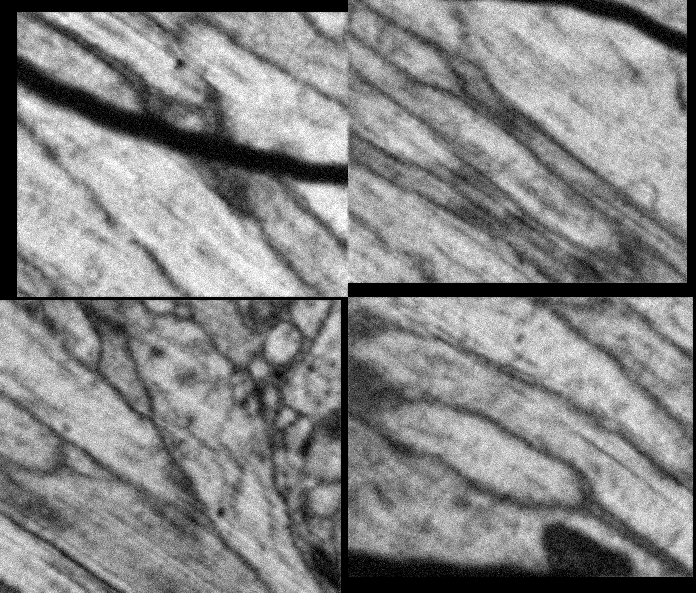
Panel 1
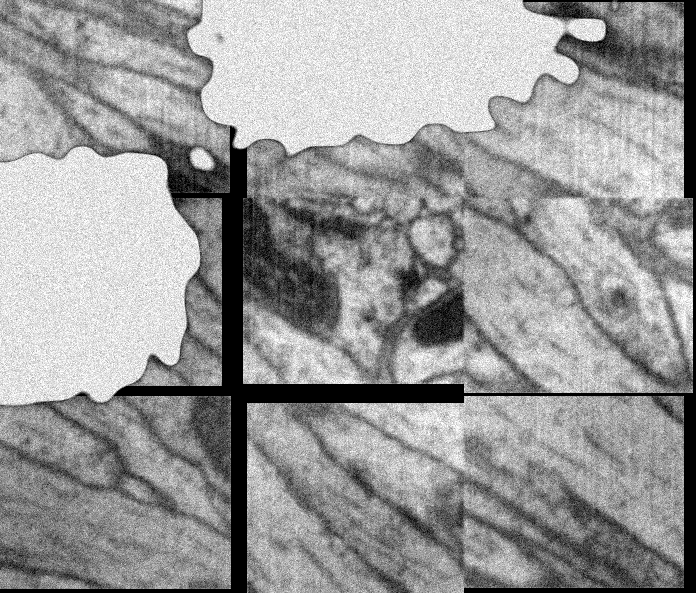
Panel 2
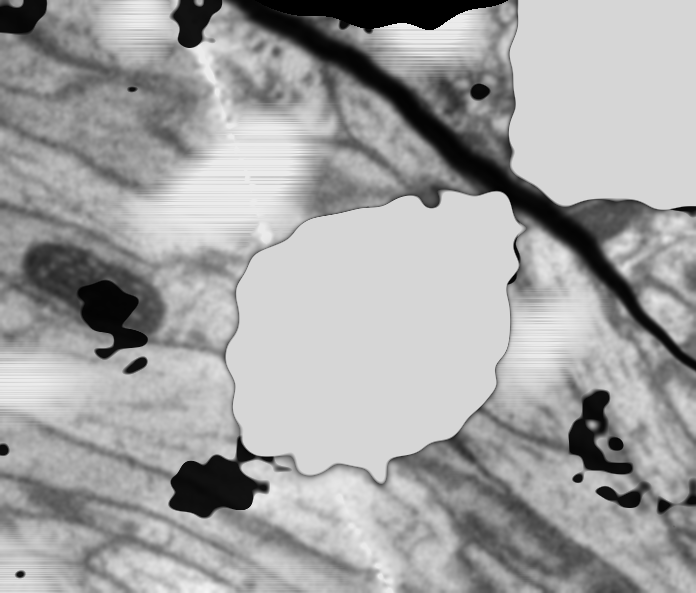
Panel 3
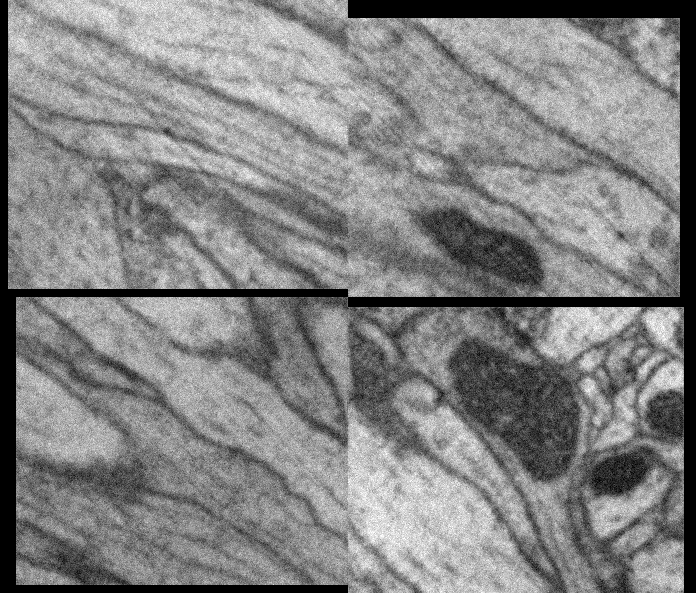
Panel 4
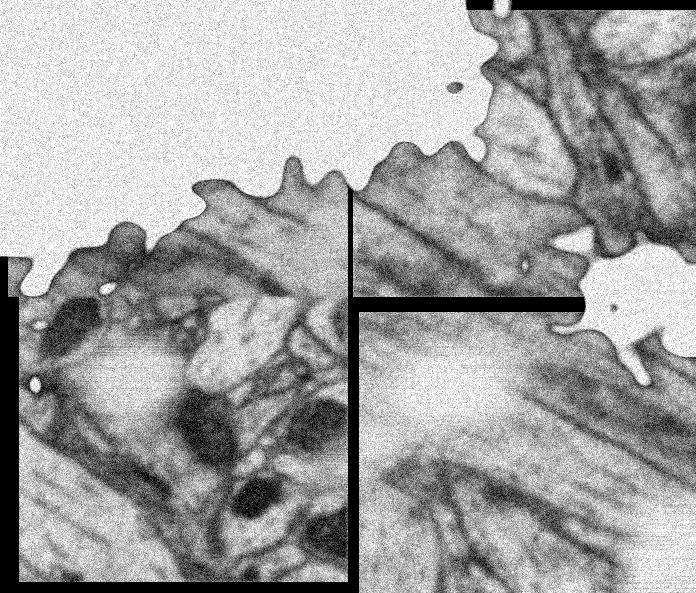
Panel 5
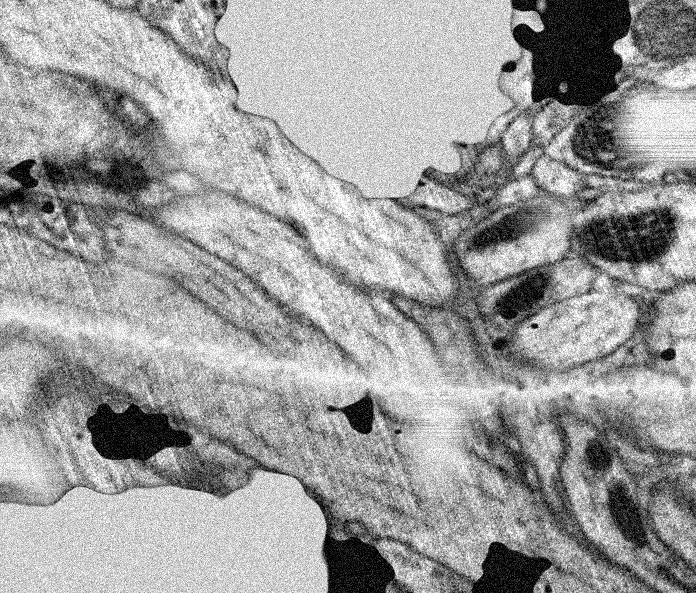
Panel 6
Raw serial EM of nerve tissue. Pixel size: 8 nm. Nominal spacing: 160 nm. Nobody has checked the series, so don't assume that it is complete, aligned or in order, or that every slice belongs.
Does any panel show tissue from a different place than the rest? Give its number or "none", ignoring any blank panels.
none

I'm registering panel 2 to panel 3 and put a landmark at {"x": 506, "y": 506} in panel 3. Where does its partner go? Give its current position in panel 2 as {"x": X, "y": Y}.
{"x": 321, "y": 467}

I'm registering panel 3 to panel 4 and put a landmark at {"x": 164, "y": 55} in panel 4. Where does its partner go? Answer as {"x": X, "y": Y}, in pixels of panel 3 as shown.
{"x": 111, "y": 421}

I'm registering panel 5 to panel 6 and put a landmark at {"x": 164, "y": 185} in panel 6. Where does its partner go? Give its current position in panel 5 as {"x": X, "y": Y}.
{"x": 206, "y": 189}

